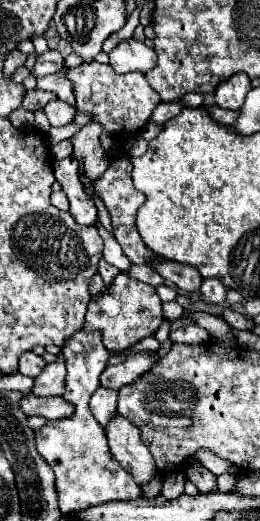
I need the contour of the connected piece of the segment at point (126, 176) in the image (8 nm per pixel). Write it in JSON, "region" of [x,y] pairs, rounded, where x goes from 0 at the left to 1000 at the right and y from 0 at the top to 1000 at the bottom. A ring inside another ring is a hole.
{"region":[[[485,301],[431,305],[423,321],[392,332],[392,340],[362,347],[362,363],[369,363],[369,370],[385,374],[385,382],[400,386],[415,409],[423,409],[438,455],[446,455],[446,463],[462,466],[462,474],[477,478],[485,493],[500,497],[500,505],[554,509],[554,505],[562,505],[554,493],[585,493],[585,489],[592,489],[592,486],[577,486],[577,482],[562,478],[562,470],[546,466],[538,447],[531,447],[531,440],[523,440],[523,409],[531,409],[531,401],[546,397],[546,390],[554,390],[562,378],[508,355],[500,332],[508,332],[508,313],[500,313]]]}

